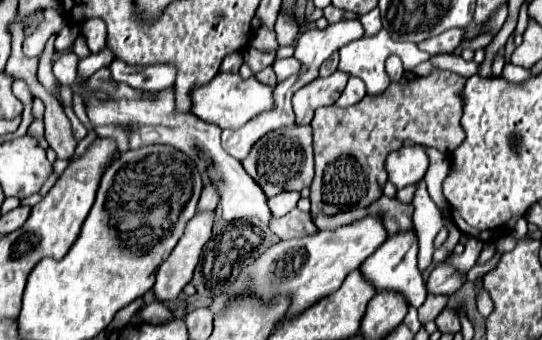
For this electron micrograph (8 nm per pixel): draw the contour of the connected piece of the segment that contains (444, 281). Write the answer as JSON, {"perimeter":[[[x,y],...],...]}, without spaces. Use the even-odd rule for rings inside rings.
{"perimeter":[[[439,263],[427,281],[427,291],[429,293],[439,293],[439,295],[451,295],[455,293],[463,283],[467,281],[465,275],[461,275],[453,265],[449,263]]]}

